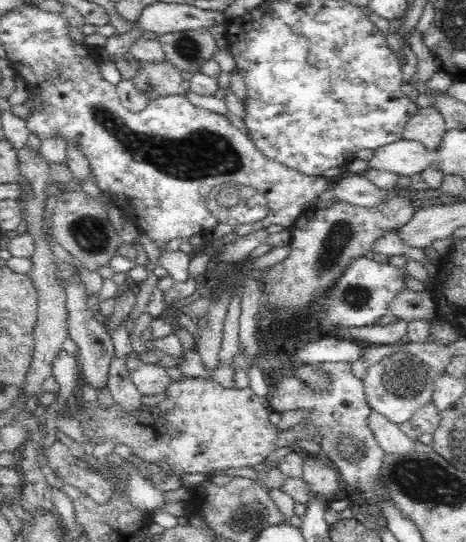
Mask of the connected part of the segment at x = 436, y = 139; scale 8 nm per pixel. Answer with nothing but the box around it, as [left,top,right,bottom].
[403,107,447,153]

